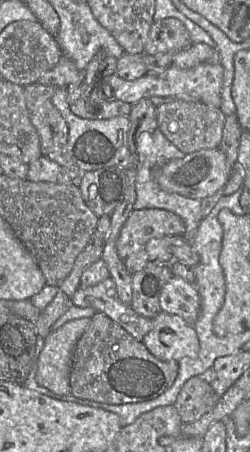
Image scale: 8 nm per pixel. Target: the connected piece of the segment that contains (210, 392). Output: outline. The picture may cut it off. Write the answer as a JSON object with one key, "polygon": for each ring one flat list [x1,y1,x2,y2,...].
{"polygon":[[194,376,182,386,174,406,182,422,191,423,213,410,220,399,209,383]]}

